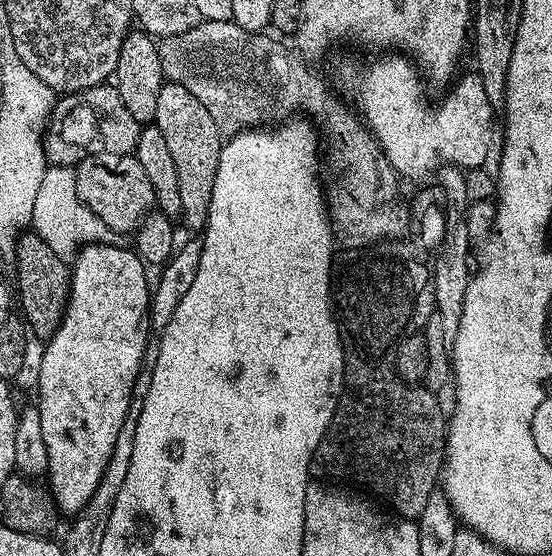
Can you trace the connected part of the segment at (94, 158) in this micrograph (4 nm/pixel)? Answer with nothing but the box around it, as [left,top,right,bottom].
[74,153,155,235]

